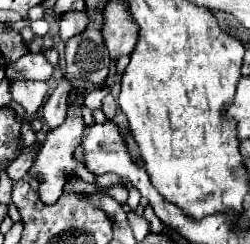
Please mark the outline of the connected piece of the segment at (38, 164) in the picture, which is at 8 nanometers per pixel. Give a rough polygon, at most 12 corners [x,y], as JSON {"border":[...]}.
{"border":[[87,83],[77,85],[67,119],[47,133],[33,173],[43,175],[39,199],[61,197],[65,175],[95,183],[73,157],[83,137]]}

